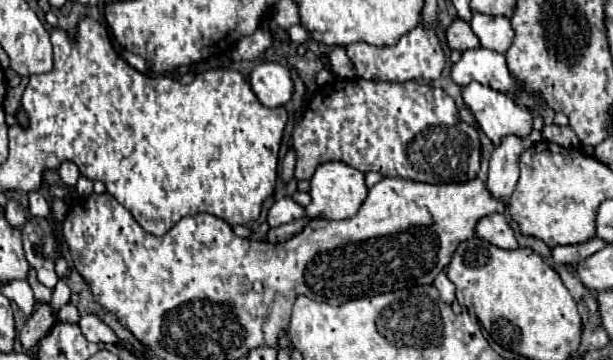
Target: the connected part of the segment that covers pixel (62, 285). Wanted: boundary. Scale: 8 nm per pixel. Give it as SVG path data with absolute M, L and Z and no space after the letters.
M59 281L57 283L57 287L53 289L53 297L51 297L51 301L49 301L49 305L53 307L53 311L57 313L65 303L69 301L69 287L67 287L67 283L65 281Z

